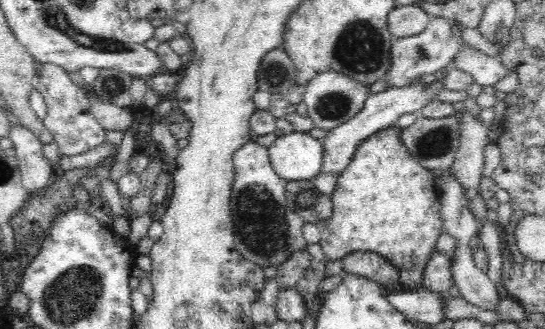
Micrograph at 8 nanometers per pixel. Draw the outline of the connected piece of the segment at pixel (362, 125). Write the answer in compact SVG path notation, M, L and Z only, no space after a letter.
M436 81L421 85L421 82L416 84L400 87L387 88L383 92L371 93L367 97L363 109L358 111L352 118L349 118L345 123L332 127L328 130L327 136L321 141L323 144L322 164L320 165L321 174L335 173L340 174L349 165L350 159L353 157L353 152L357 149L358 143L361 140L369 139L370 135L377 133L381 128L397 126L397 119L405 113L416 113L424 105L427 105L440 89L444 88L444 81Z

